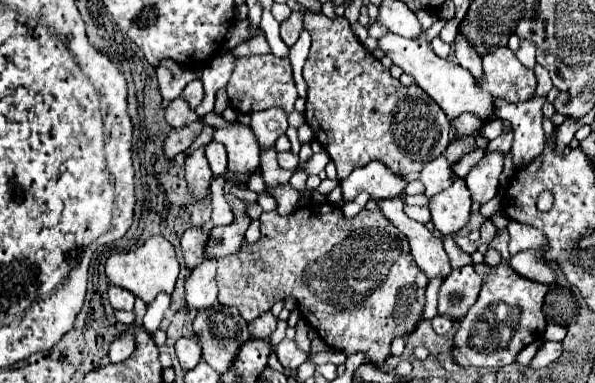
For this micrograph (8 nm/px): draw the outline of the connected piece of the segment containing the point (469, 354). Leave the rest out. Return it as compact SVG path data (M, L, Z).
M450 235L443 236L444 249L451 267L455 269L471 264L483 279L477 303L469 309L469 313L459 323L459 329L455 333L455 341L453 341L455 361L463 367L469 367L469 365L503 367L513 363L515 355L523 347L531 345L533 341L539 341L545 333L547 319L543 315L543 299L549 285L517 275L513 269L509 269L507 263L501 263L497 267L489 267L485 263L475 265L471 256L463 252Z

